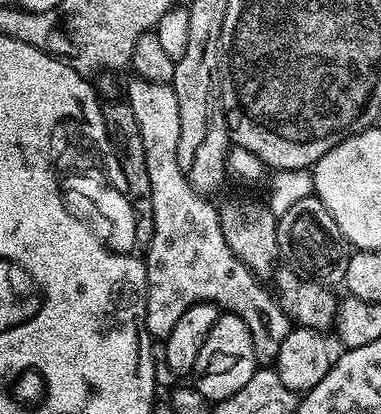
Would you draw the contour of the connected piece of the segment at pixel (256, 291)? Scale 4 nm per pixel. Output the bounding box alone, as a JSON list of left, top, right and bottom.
[125,79,293,363]

